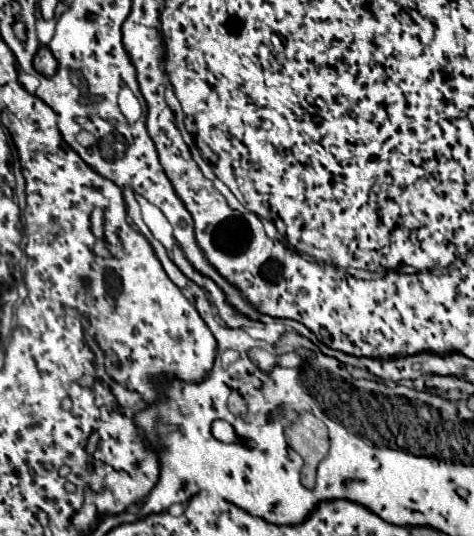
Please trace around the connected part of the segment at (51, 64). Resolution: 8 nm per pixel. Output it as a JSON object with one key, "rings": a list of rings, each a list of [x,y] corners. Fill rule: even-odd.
{"rings":[[[41,46],[37,50],[37,54],[35,54],[35,70],[39,74],[43,74],[43,76],[53,76],[57,72],[57,66],[59,66],[59,62],[51,54],[51,50],[45,48],[45,46]]]}

